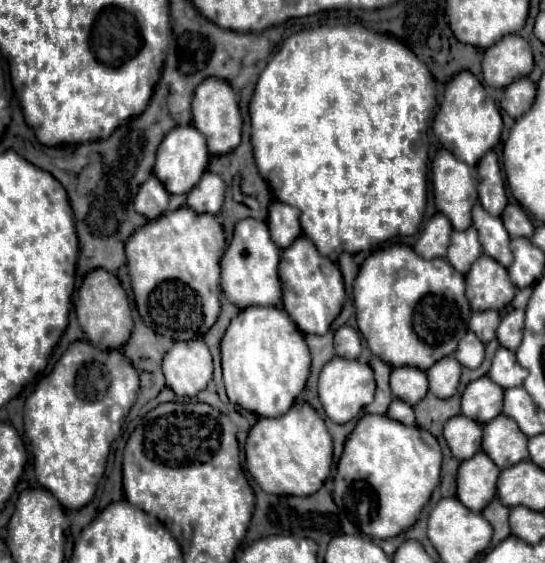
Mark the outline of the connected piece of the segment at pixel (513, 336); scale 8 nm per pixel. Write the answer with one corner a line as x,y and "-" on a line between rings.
512,309
504,315
496,335
502,347
516,351
516,347
522,343
522,331
524,331
524,309

